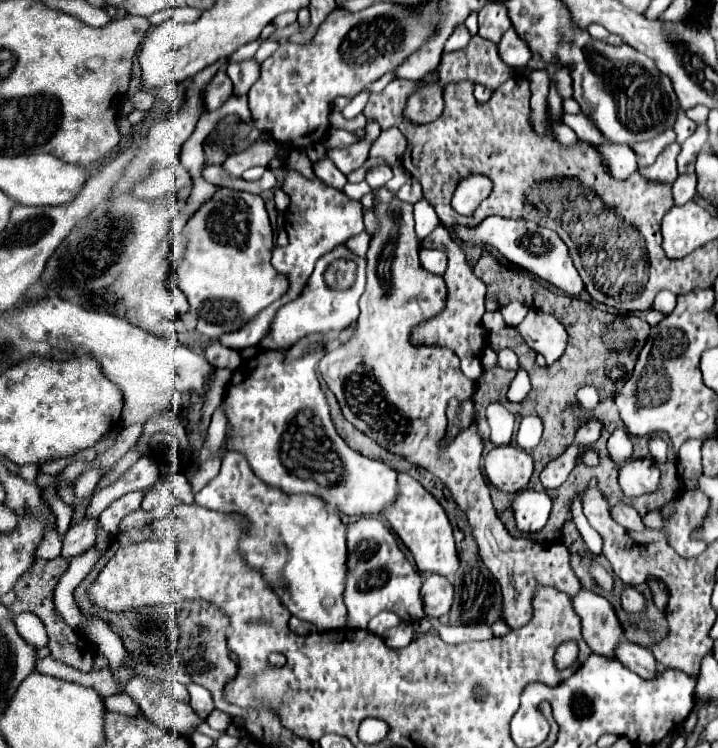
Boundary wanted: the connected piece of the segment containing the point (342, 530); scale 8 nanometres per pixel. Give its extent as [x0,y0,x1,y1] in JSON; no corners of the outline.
[196,454,348,630]

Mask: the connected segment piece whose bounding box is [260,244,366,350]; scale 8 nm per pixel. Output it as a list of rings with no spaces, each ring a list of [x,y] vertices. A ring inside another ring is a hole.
[[[340,244],[336,246],[334,250],[330,250],[328,254],[324,254],[318,262],[316,262],[316,268],[312,272],[312,278],[308,280],[308,286],[304,288],[304,294],[300,294],[300,298],[292,300],[290,304],[282,306],[274,318],[274,326],[272,326],[272,334],[268,334],[260,346],[264,350],[276,350],[276,348],[282,348],[282,346],[292,346],[296,344],[302,336],[306,334],[312,334],[312,332],[342,332],[346,326],[352,326],[358,318],[358,300],[364,292],[364,286],[366,286],[366,258],[360,258],[356,254],[352,254],[346,244]],[[336,258],[350,258],[358,264],[358,280],[356,284],[350,288],[350,290],[332,290],[330,286],[326,286],[324,282],[324,270],[328,268],[328,264]]]

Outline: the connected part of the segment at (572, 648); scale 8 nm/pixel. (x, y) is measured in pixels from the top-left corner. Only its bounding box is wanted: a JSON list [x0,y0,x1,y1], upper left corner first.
[554,642,578,670]

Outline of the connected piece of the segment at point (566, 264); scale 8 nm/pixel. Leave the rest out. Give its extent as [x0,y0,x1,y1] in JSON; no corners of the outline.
[454,218,584,296]

